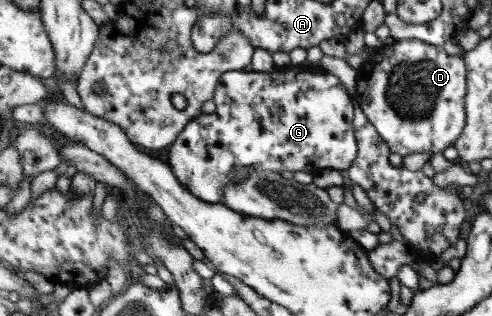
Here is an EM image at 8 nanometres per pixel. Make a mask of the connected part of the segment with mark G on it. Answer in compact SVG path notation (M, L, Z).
M292 66L270 70L269 72L259 71L229 71L221 75L220 83L217 85L216 94L214 96L216 111L212 114L203 114L199 118L195 118L189 123L184 131L177 137L175 143L169 149L168 165L173 169L175 176L179 182L189 189L196 197L209 203L221 203L224 198L225 187L229 182L242 182L248 174L249 168L255 170L268 170L269 172L299 172L299 170L307 173L315 172L315 168L334 168L335 170L348 170L358 157L359 141L356 137L354 128L354 119L356 112L356 98L349 95L345 84L339 80L335 74L317 71L316 69L306 69L302 66Z

